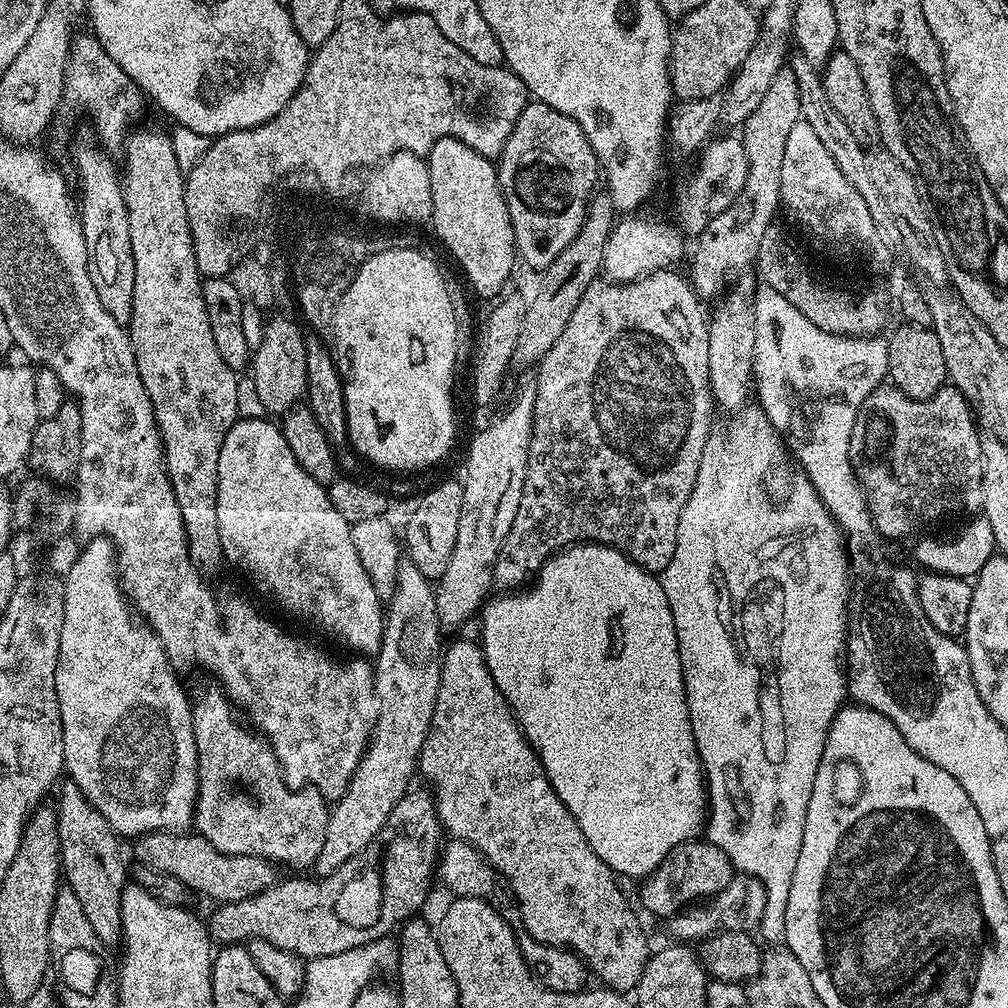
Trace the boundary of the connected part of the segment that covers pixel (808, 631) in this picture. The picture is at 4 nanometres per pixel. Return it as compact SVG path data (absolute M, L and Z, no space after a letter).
M759 406L748 407L741 407L733 415L737 416L721 432L713 430L708 434L694 490L690 490L690 498L678 518L674 558L670 558L670 566L666 566L662 573L662 583L666 602L670 602L670 614L674 614L674 630L682 662L690 726L694 730L700 767L704 770L706 839L709 844L718 846L718 850L722 850L726 858L730 858L737 873L753 876L762 882L766 890L766 910L762 914L758 932L761 937L764 935L768 940L780 942L786 934L786 902L790 902L790 882L794 882L794 866L798 866L798 850L802 850L802 830L806 830L810 794L814 794L814 774L818 774L830 726L836 713L845 707L848 696L846 641L850 561L846 551L846 537L840 525L832 519L808 476L800 471L796 461L792 459L780 433L774 430Z

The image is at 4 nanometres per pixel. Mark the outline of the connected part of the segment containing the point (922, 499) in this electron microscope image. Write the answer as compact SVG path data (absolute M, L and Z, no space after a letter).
M943 386L929 400L915 400L901 388L887 387L875 388L864 399L848 443L852 471L856 473L856 480L864 491L864 501L870 510L876 531L881 537L888 539L889 536L892 540L900 540L903 536L915 537L923 533L928 530L923 528L938 523L951 512L979 513L984 506L982 436L979 436L981 433L974 421L974 413L963 394L951 386Z

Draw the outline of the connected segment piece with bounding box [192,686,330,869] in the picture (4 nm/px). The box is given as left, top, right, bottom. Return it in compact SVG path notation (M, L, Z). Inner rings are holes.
M219 687L208 688L192 704L192 725L196 743L196 774L198 794L194 828L219 852L235 856L257 856L273 865L285 864L288 868L311 869L318 854L322 854L322 842L326 839L326 826L330 815L329 805L314 788L307 786L297 790L290 788L280 772L280 764L272 747L263 736L251 727L243 728L236 721L234 705Z

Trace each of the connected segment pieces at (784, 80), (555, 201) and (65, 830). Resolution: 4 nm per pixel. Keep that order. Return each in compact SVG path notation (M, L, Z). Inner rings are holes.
M785 66L778 75L774 78L774 82L770 82L770 88L766 90L766 94L762 94L762 102L758 102L758 106L754 106L754 110L750 114L750 118L746 118L742 125L742 139L744 142L744 153L746 154L746 162L748 163L748 169L746 170L746 182L742 186L742 190L738 193L736 197L732 200L732 204L724 211L722 214L718 214L714 218L710 218L708 225L703 228L701 232L695 237L696 249L691 249L690 260L692 256L692 276L690 275L690 283L692 288L695 290L696 295L700 297L701 301L708 302L708 299L713 296L713 298L719 297L721 293L725 291L726 283L724 284L724 279L727 278L731 272L739 273L741 270L739 268L744 268L755 261L756 255L758 254L758 246L762 242L762 234L766 234L766 230L773 227L774 221L772 220L776 216L776 211L779 213L781 211L782 205L780 202L780 183L782 182L782 157L786 154L786 141L788 135L790 135L791 128L800 121L800 107L798 106L798 82L794 78L791 67Z
M529 102L499 154L498 171L500 189L506 198L510 222L514 226L516 255L526 267L543 270L554 262L554 258L558 258L558 254L562 254L562 250L566 250L566 246L570 246L570 242L574 242L578 230L582 230L588 203L597 191L598 161L594 150L574 118L545 104Z
M64 782L59 788L60 801L54 804L54 811L58 822L63 883L74 890L87 921L90 926L94 926L94 934L98 934L104 947L115 949L115 944L117 947L124 935L120 907L126 879L124 880L124 856L120 853L121 837L102 818L102 814L98 814L98 810L88 801L86 794L78 790L76 784Z

